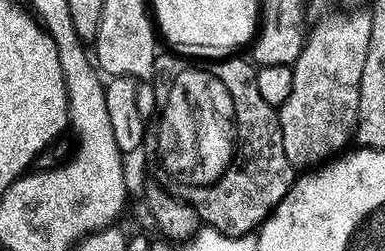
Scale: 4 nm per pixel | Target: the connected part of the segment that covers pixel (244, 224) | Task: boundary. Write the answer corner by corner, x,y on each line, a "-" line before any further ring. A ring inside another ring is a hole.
247,58
244,59
224,59
221,63
213,62
211,66
206,65
206,73
214,73
214,77
220,83
224,83
224,89
232,91
234,101
238,105
242,131
238,131
232,139
244,143
238,143
238,149
242,149
242,155
238,155
240,167
232,167
232,173
228,177
230,183
226,185
226,196
214,199
212,189
190,191
184,199
197,211
204,227
213,227
221,235
246,235
255,232
283,201
298,175
297,168
293,167
286,157
286,149
282,145
282,125
277,108
261,106
260,127
250,125
248,95
254,67

